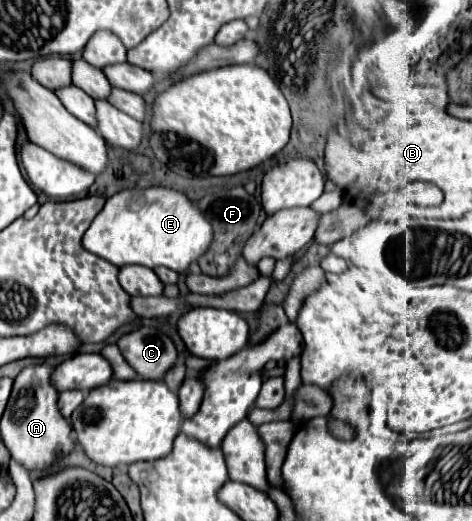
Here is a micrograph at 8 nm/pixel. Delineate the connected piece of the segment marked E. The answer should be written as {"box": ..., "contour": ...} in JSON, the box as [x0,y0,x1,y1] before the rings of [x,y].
{"box":[82,188,212,274],"contour":[[[170,188],[122,190],[106,200],[106,206],[84,232],[82,246],[92,254],[112,262],[114,266],[140,264],[148,268],[166,266],[178,274],[188,272],[188,264],[196,262],[212,242],[212,226],[186,194]]]}

